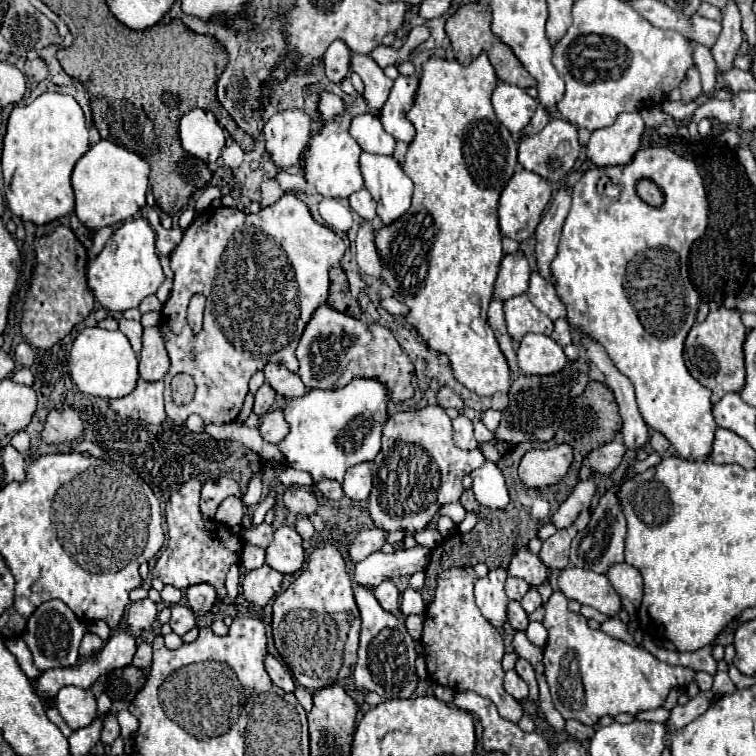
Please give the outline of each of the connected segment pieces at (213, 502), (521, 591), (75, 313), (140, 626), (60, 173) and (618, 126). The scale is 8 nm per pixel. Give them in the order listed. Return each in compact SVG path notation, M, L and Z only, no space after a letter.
M217 478L207 480L201 490L201 514L205 518L213 518L215 510L227 496L243 496L239 484L233 478Z
M511 576L505 580L505 592L507 592L509 600L521 600L527 590L529 590L529 584L525 580L511 578Z
M59 224L51 234L37 238L35 272L29 284L29 294L23 304L21 334L33 348L51 348L65 334L69 334L93 310L93 292L87 286L87 248L79 242L69 226Z
M149 598L139 600L139 602L131 602L131 608L127 610L127 630L129 632L139 632L145 628L151 628L153 620L157 618L157 604Z
M43 92L25 106L15 106L3 138L1 172L7 208L41 226L61 216L75 218L75 196L71 190L71 170L89 150L87 124L81 106L69 94Z
M639 110L619 114L611 126L591 132L587 158L595 166L615 166L629 162L629 158L633 158L633 154L639 150L643 128L645 124Z

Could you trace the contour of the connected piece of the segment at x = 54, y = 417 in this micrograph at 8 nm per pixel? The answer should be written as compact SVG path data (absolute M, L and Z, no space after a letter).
M63 404L61 408L51 408L41 430L41 440L45 444L67 446L83 434L81 410Z

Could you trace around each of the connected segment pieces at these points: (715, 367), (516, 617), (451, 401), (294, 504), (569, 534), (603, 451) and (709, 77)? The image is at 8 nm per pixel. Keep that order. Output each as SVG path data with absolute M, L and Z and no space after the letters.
M717 308L709 312L705 322L695 324L685 340L685 364L693 378L707 386L713 394L711 400L719 402L727 392L739 392L745 386L743 366L743 342L747 328L741 322L737 308Z
M509 602L509 608L507 608L507 622L515 628L515 630L527 630L527 624L529 624L529 618L525 614L525 610L521 608L519 602Z
M441 388L437 392L437 404L441 408L463 408L463 400L451 388Z
M301 486L287 488L283 494L283 502L285 502L287 510L297 516L313 516L319 506L315 494L309 492L307 488L301 488Z
M587 509L578 516L573 526L557 530L551 538L547 538L543 542L539 558L547 568L551 568L551 570L567 568L567 564L569 564L569 544L571 544L575 534L587 527L590 518L591 510Z
M613 440L597 450L593 450L589 454L589 460L591 460L591 468L599 474L609 474L613 472L621 460L623 460L623 454L625 454L625 446L621 440Z
M689 40L689 46L693 48L693 62L695 68L701 74L701 86L703 86L703 94L705 96L713 96L715 92L715 84L717 84L717 66L715 60L711 56L711 50L695 40Z

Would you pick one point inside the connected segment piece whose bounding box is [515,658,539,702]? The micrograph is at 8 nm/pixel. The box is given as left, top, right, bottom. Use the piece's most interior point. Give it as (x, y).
(523, 668)

